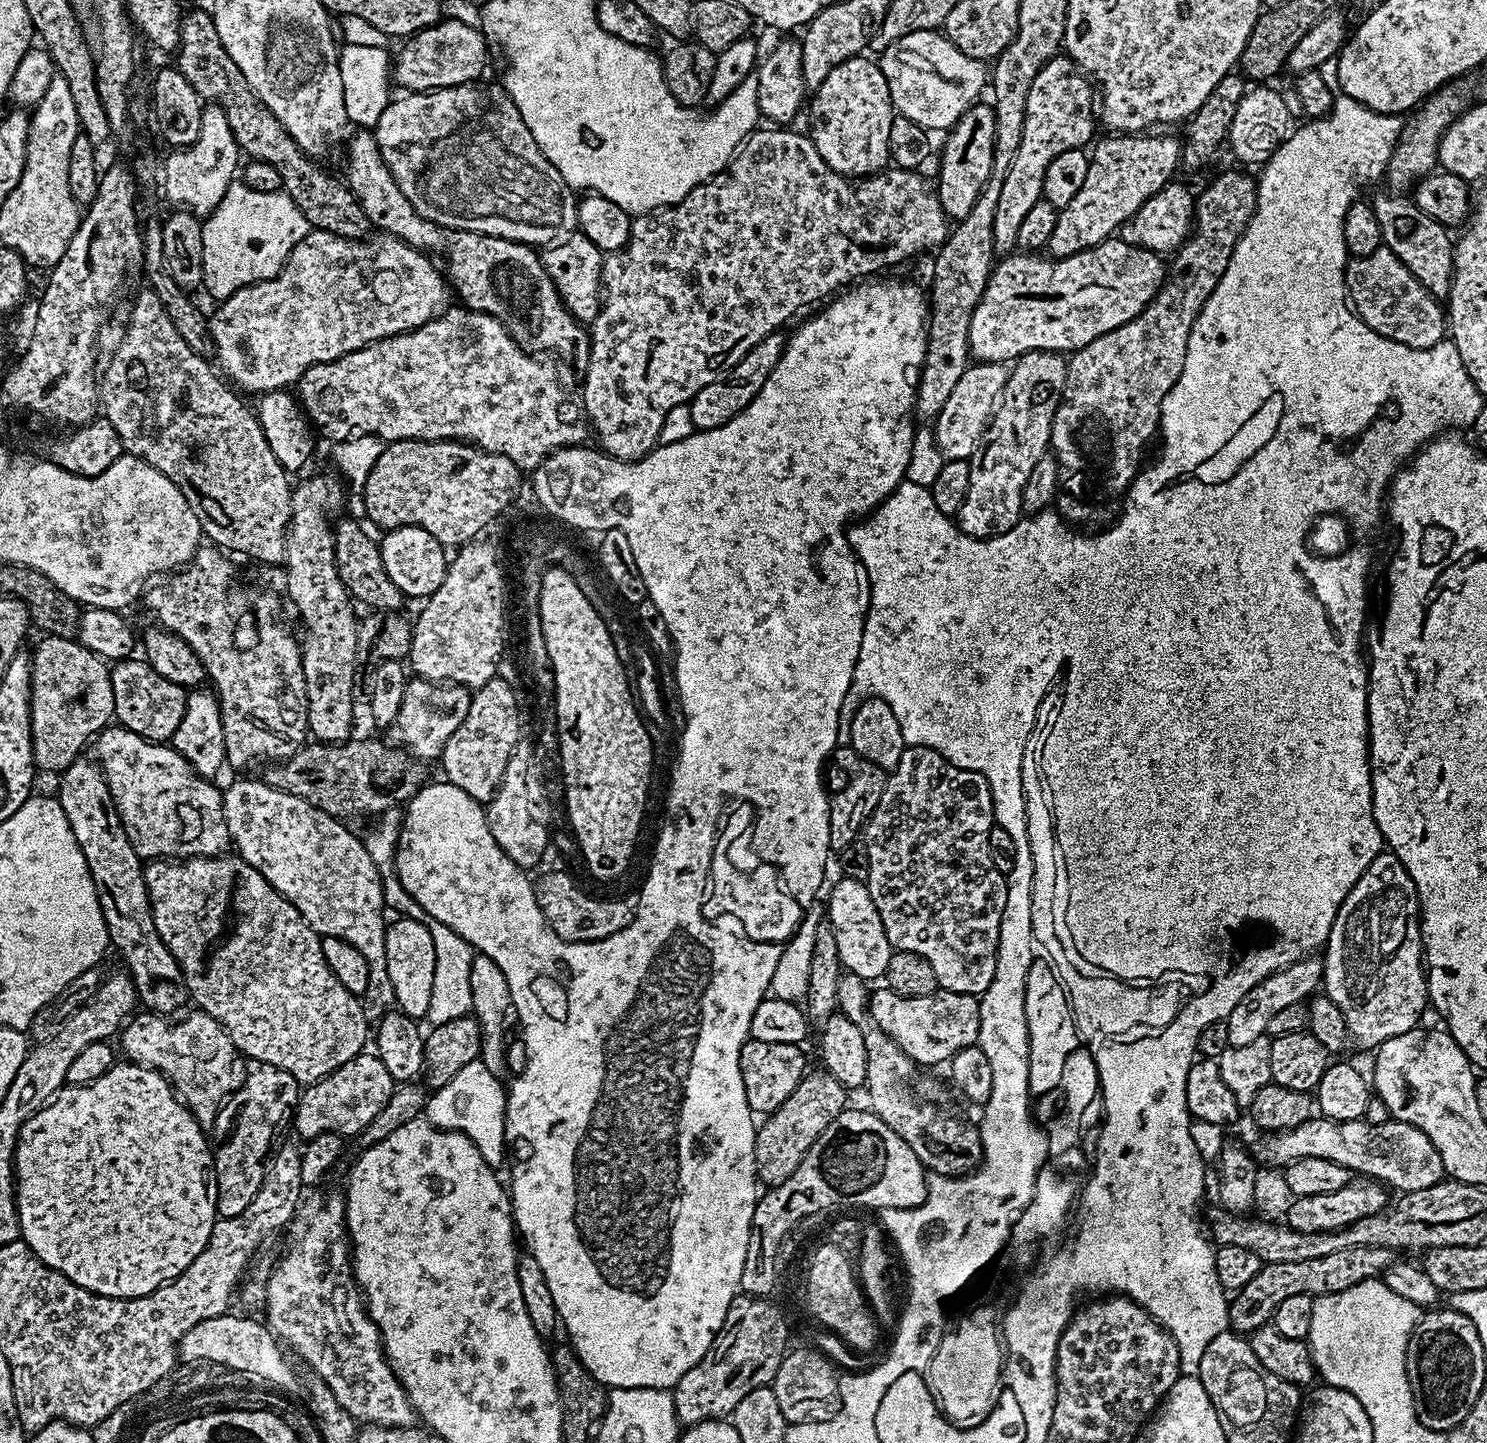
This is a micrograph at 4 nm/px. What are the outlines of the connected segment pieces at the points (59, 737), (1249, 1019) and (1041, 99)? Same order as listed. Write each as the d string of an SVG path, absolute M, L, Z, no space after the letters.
M47 634L39 638L40 645L32 652L32 759L39 771L59 774L81 759L80 751L113 723L114 686L109 665L82 647L79 639Z
M1309 954L1303 960L1286 965L1280 971L1267 976L1258 986L1254 986L1230 1010L1228 1029L1230 1030L1231 1046L1246 1046L1254 1042L1254 1038L1265 1035L1270 1018L1285 1009L1286 1006L1305 1002L1321 987L1324 978L1324 962L1319 955Z
M1067 55L1053 56L1046 66L1042 66L1042 70L1038 70L1038 78L1034 78L1030 94L1026 94L1022 143L1018 145L1018 154L1014 154L1014 162L1010 162L1010 174L1006 174L1006 182L1002 182L994 214L994 250L997 257L1003 258L1017 251L1018 229L1022 227L1030 206L1034 206L1034 202L1041 200L1044 195L1044 179L1050 162L1054 162L1058 154L1066 154L1075 148L1083 149L1093 143L1092 131L1098 128L1098 120L1094 115L1097 108L1098 96L1093 81Z

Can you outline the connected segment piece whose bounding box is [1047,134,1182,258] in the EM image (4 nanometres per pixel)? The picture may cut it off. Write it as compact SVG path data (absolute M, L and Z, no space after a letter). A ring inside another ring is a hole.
M1108 134L1100 145L1097 143L1091 149L1086 182L1067 206L1059 209L1054 234L1050 234L1047 251L1053 257L1073 256L1111 237L1117 226L1131 218L1155 192L1173 179L1172 171L1182 160L1181 141L1177 137L1175 140L1172 136L1152 135L1156 134ZM1080 228L1084 228L1084 240L1072 240Z

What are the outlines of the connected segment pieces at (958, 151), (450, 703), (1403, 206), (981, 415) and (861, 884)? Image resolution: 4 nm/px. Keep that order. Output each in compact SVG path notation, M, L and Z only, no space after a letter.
M976 102L962 113L955 125L948 129L943 137L944 149L939 149L940 181L935 181L934 191L940 199L940 205L949 221L965 220L974 210L974 202L978 202L978 194L982 194L984 183L992 173L994 162L994 128L996 119L991 103Z
M409 679L406 694L402 698L402 710L396 723L391 725L391 743L416 757L421 762L439 761L447 740L460 726L470 710L473 693L461 684L434 680Z
M1387 194L1388 196L1371 197L1370 203L1374 214L1378 218L1378 226L1382 230L1382 244L1396 255L1422 282L1422 286L1431 296L1437 298L1447 297L1452 285L1452 250L1453 237L1448 237L1449 229L1439 224L1430 214L1426 214L1411 199L1400 194Z
M976 362L964 371L962 378L958 378L950 398L946 398L946 406L942 406L934 421L936 446L945 460L971 461L976 455L992 422L992 414L996 410L1000 395L1004 392L1009 371L1009 365L1004 362Z
M843 878L837 879L838 882L832 888L832 893L828 896L828 912L826 908L826 918L832 924L832 929L834 930L834 939L838 942L838 954L840 955L840 963L851 975L856 976L858 979L865 982L873 982L872 980L880 980L884 975L884 971L890 966L890 958L894 951L892 944L886 938L886 930L882 926L882 918L878 918L878 906L874 906L874 898L870 898L868 893L868 885L862 880L845 880Z

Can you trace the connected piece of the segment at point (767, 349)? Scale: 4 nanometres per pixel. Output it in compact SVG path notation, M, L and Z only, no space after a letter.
M777 330L769 334L765 340L758 342L738 366L734 366L722 379L710 382L710 386L702 386L698 394L690 402L692 412L692 422L696 430L706 428L717 428L726 422L730 422L748 403L762 390L762 386L768 378L770 372L778 366L780 355L784 352L786 336L783 331Z

